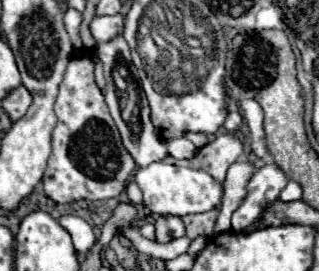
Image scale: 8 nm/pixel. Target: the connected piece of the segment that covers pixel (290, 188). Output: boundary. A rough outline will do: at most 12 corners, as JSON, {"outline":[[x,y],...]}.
{"outline":[[294,180],[280,192],[282,202],[302,198],[302,190]]}

